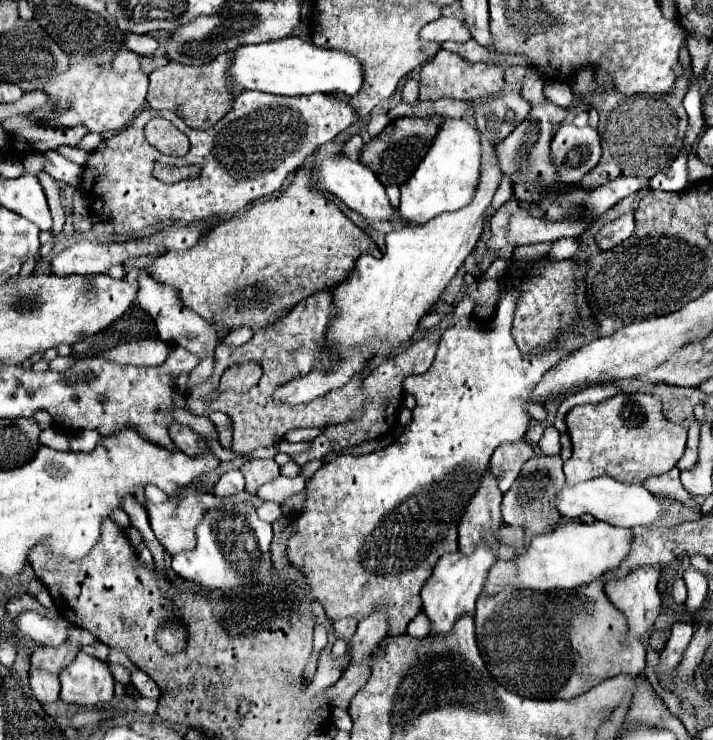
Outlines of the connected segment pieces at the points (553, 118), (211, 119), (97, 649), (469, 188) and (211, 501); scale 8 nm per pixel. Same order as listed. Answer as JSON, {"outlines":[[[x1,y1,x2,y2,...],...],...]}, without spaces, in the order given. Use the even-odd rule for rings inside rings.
{"outlines":[[[581,69,577,73,573,91,575,91,575,101,569,109,557,107,553,103,545,103,545,105,535,105,527,119,515,127,515,131,505,137,501,143,495,145,495,157,499,161,499,167,503,171,503,175,511,177,513,183,513,197,519,203,529,203,535,205,543,211,541,219,547,221,559,221,559,217,571,217,571,213,583,213,583,201,587,199,585,195,589,193,589,189,583,189,581,185,567,185,563,181,559,181,559,177,555,175,555,165,551,165,551,137,553,131,557,129,557,125,561,125,561,121,571,113,571,109,577,109,581,103,581,95,583,93,595,93,597,91,597,83,591,81,593,75,589,75,591,69]],[[221,53,211,63,199,67,169,61,165,67,159,67,153,73,149,73,147,103,155,111,159,109,173,111,193,129,207,129,215,125,231,109,233,93,229,91,229,65,231,53]],[[95,641,93,645,85,645,85,647,83,647,85,653,89,653,89,655,93,655,93,657,97,657,97,659,103,659,103,661,107,661,109,649,111,649,111,647,107,647,107,645,101,643,101,641]],[[445,119,429,153,419,163,413,177,401,185,401,217,413,225,421,225,439,213,457,211,469,205,479,185,479,161,481,145,477,129,473,129,465,119]],[[197,493,197,495,189,495,189,497,169,499,169,501,159,503,159,505,149,505,145,501,145,509,147,509,147,515,149,515,151,529,157,537,157,541,163,545,163,549,169,555,189,551,197,545,195,529,197,529,199,521,203,519,203,513,207,513,207,509,211,509,211,507,221,507,221,499,217,499,215,495,209,495,209,493]]]}

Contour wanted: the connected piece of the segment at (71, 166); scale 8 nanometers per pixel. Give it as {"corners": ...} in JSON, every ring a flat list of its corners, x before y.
{"corners":[[45,151,45,173,49,173,53,179,79,187,81,183,81,167,61,157,57,151]]}

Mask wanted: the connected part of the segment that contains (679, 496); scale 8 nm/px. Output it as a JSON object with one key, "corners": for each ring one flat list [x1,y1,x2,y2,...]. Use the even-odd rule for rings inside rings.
{"corners":[[675,467,673,471,667,471,659,477,651,477,643,483,651,493,657,493,657,495,663,495,663,497,671,497,671,499,677,499,681,503,689,503,691,501,691,495,683,489,681,481,679,481,679,469]]}

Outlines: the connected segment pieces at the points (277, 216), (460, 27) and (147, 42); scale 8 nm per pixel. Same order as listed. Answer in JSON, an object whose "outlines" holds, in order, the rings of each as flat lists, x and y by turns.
{"outlines":[[[315,167,297,169,295,179,277,199,255,203,247,213,235,215,233,219,211,227,207,231,207,237,203,237,199,245,193,245,179,253,169,251,165,255,159,255,147,269,131,269,127,273,127,281,137,283,137,277,141,273,147,273,157,283,177,289,181,303,201,315,207,323,225,329,247,325,253,331,263,329,285,317,299,301,307,299,311,293,329,291,345,279,361,253,373,253,377,257,381,255,381,251,365,231,353,225,339,211,339,207,323,195,323,191,311,187,313,169]],[[443,15,443,17,427,23,427,25,419,31,419,37,421,37,421,39,427,39,427,41,437,41,437,43,443,43,443,41,463,43,463,41,471,39,471,33,469,33,469,29,465,27,463,19,451,17,451,15]],[[129,34,125,37,124,45,139,55,150,55,153,54,159,44,158,42,148,35,136,35]]]}

